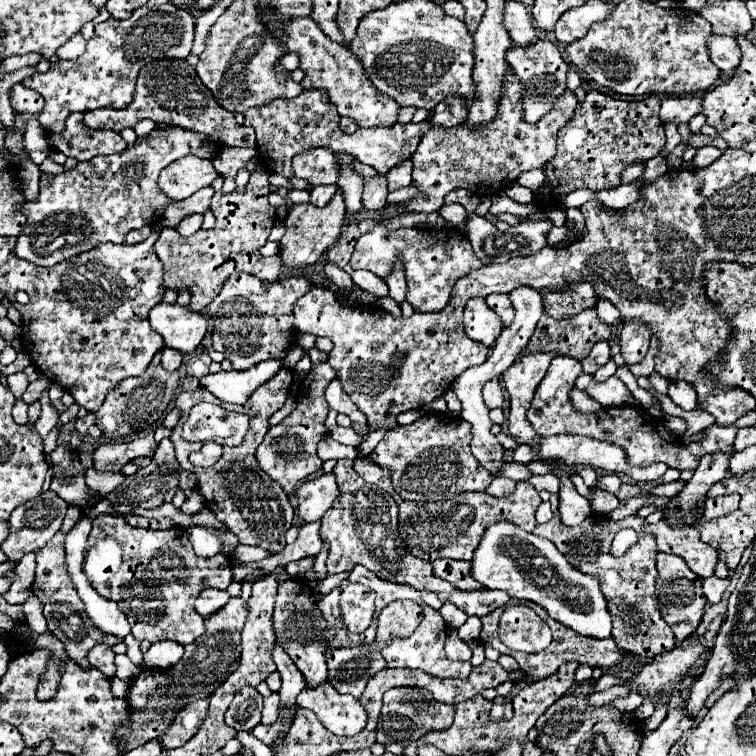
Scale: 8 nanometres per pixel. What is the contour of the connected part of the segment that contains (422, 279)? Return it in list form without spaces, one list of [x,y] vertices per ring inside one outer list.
[[[383,224],[375,226],[371,232],[363,234],[351,256],[353,270],[363,268],[381,278],[389,276],[391,268],[395,268],[395,260],[403,264],[407,278],[407,302],[419,312],[437,312],[445,308],[453,284],[483,266],[483,262],[475,256],[469,240],[457,228],[431,228],[431,226],[415,226],[415,228],[397,228],[391,230]]]

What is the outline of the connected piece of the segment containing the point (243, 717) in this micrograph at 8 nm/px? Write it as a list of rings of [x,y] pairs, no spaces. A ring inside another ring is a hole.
[[[245,686],[233,698],[233,702],[225,714],[225,724],[235,730],[249,732],[261,720],[261,706],[263,706],[263,696],[253,686]]]

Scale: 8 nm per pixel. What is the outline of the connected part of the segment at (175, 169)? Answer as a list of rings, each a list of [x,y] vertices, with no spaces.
[[[183,156],[181,160],[175,160],[161,172],[159,186],[169,198],[185,200],[193,192],[211,186],[215,178],[217,172],[211,160],[197,156]]]

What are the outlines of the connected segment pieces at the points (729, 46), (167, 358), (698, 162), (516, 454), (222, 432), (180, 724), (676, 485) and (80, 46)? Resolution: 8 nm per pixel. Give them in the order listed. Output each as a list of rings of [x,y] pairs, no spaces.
[[[711,36],[709,52],[711,52],[713,64],[717,68],[721,68],[723,72],[737,68],[739,60],[741,60],[741,50],[737,48],[735,38],[729,38],[729,36]]]
[[[163,348],[163,368],[165,370],[177,370],[183,362],[183,354],[175,352],[171,348]]]
[[[701,146],[701,148],[697,148],[697,154],[695,154],[695,158],[693,158],[693,166],[697,168],[707,168],[709,164],[713,164],[719,156],[723,154],[723,150],[719,150],[719,148],[713,148],[713,146]]]
[[[519,444],[519,446],[513,450],[513,460],[515,460],[515,462],[527,464],[527,462],[533,462],[535,458],[537,458],[535,452],[533,452],[527,444]]]
[[[201,402],[191,408],[183,424],[183,438],[189,442],[207,442],[219,438],[225,446],[237,446],[249,430],[249,416],[223,410],[221,406]]]
[[[199,698],[193,704],[189,704],[189,708],[181,708],[181,712],[177,712],[177,716],[173,718],[173,724],[169,724],[169,728],[165,730],[165,736],[159,736],[161,746],[163,748],[183,746],[199,730],[205,718],[207,706],[209,706],[209,700]]]
[[[677,480],[677,482],[671,482],[671,484],[660,484],[657,485],[652,493],[657,497],[667,497],[672,498],[679,492],[679,488],[683,488],[685,486],[685,482],[681,482],[681,480]]]
[[[75,34],[57,50],[57,56],[59,58],[79,58],[83,52],[85,52],[85,40],[81,34]]]

